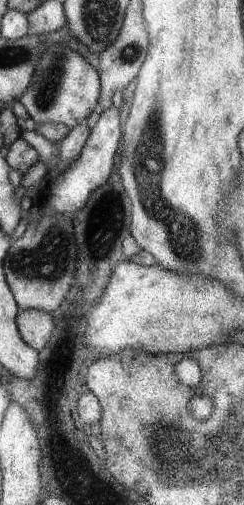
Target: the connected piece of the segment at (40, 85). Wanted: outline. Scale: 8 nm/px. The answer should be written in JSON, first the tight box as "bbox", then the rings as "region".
{"bbox":[18,44,100,129],"region":[[[63,44],[46,47],[37,60],[27,89],[18,97],[25,111],[39,124],[59,122],[68,129],[95,109],[100,92],[98,72],[79,54]]]}

